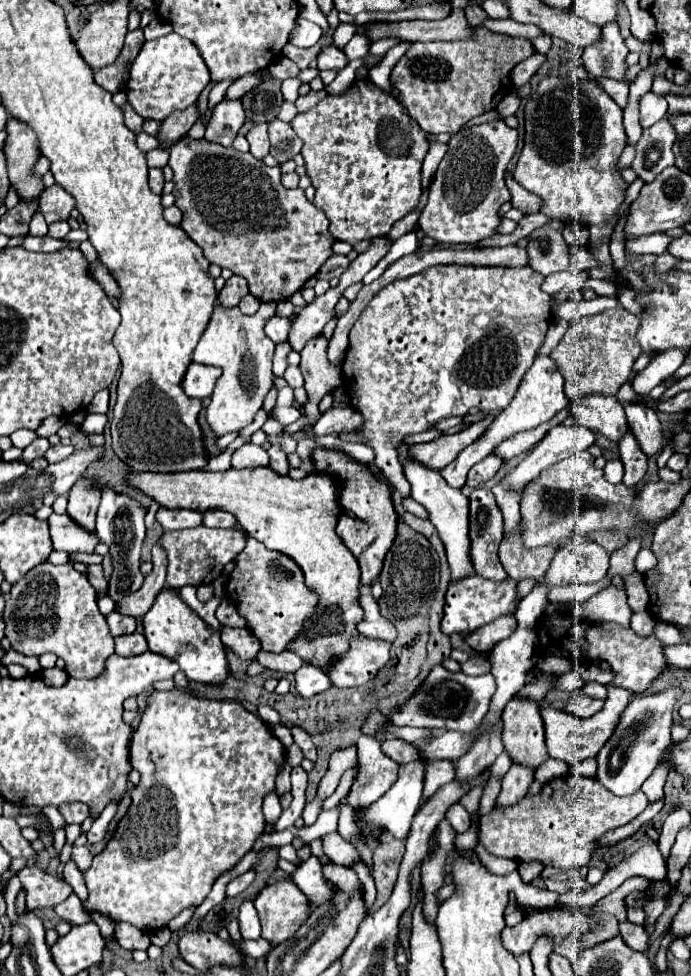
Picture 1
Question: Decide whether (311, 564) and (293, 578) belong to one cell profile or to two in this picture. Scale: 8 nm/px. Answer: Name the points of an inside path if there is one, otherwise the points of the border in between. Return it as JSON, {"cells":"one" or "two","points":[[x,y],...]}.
{"cells":"two","points":[[268,548],[288,555],[301,567],[306,586],[318,597],[318,603],[313,613]]}

